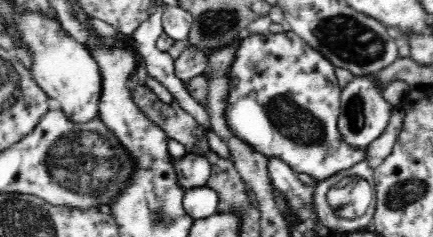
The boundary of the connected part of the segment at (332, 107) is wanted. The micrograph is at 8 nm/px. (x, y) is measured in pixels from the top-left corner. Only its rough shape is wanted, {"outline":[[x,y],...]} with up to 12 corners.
{"outline":[[290,28],[241,40],[229,129],[319,186],[369,148],[336,66]]}

